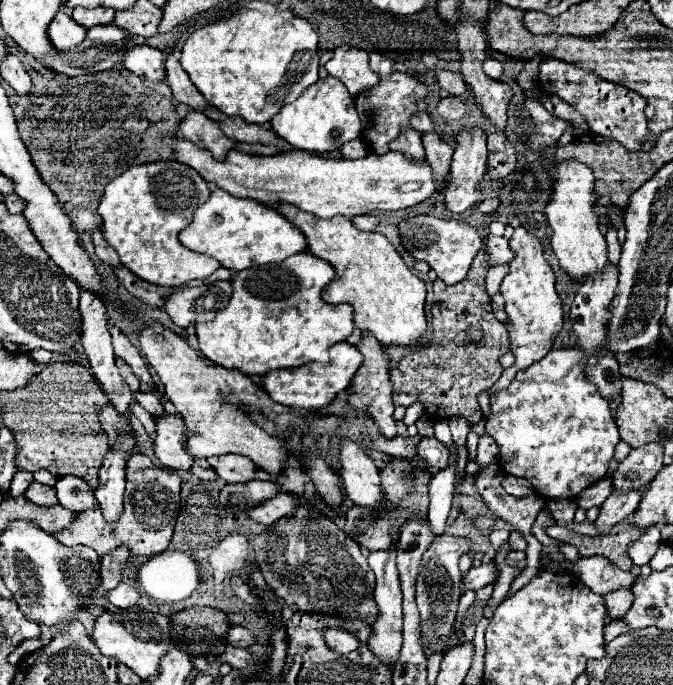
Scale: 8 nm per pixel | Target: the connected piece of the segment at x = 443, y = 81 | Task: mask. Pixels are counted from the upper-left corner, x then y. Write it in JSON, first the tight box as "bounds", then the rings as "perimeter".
{"bounds":[437,70,467,96],"perimeter":[[[437,70],[437,82],[439,86],[449,92],[451,96],[465,96],[467,94],[467,84],[461,76],[461,72],[451,72],[451,70]]]}

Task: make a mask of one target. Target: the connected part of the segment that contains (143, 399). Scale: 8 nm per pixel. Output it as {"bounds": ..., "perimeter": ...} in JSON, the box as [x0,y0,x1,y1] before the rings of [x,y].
{"bounds":[135,392,167,418],"perimeter":[[[137,392],[135,398],[137,398],[137,402],[139,402],[153,418],[157,418],[157,416],[167,416],[167,412],[165,412],[159,396],[155,396],[153,392]]]}

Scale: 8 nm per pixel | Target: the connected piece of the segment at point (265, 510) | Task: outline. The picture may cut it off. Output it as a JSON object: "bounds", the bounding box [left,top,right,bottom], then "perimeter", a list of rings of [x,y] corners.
{"bounds":[247,492,301,524],"perimeter":[[[283,492],[283,494],[277,494],[275,498],[259,504],[257,508],[249,510],[247,514],[261,524],[275,524],[275,520],[293,516],[293,512],[297,510],[297,500],[301,500],[301,496]]]}

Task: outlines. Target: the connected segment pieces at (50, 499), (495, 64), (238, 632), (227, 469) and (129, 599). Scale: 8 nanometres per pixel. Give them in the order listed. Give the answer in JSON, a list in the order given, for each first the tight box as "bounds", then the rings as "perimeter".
[{"bounds":[25,482,59,506],"perimeter":[[[31,482],[27,492],[25,492],[25,498],[37,506],[55,506],[59,504],[57,500],[57,492],[53,486],[45,486],[45,484],[39,484],[39,482]]]},{"bounds":[483,58,503,80],"perimeter":[[[487,58],[487,60],[485,60],[483,70],[485,70],[485,74],[487,74],[489,78],[493,78],[493,80],[497,80],[497,78],[503,74],[501,62],[499,62],[499,60],[493,60],[493,58]]]},{"bounds":[227,626,257,648],"perimeter":[[[231,626],[229,634],[227,634],[227,642],[237,648],[251,648],[257,640],[255,640],[253,632],[247,630],[245,626]]]},{"bounds":[207,454,255,484],"perimeter":[[[221,454],[221,456],[211,456],[207,458],[211,468],[227,482],[227,484],[239,484],[239,482],[249,482],[255,478],[255,464],[241,456],[241,454]]]},{"bounds":[107,584,139,608],"perimeter":[[[119,584],[117,588],[113,588],[111,592],[107,592],[107,600],[117,606],[117,608],[129,608],[129,606],[135,606],[139,602],[139,592],[127,584]]]}]

